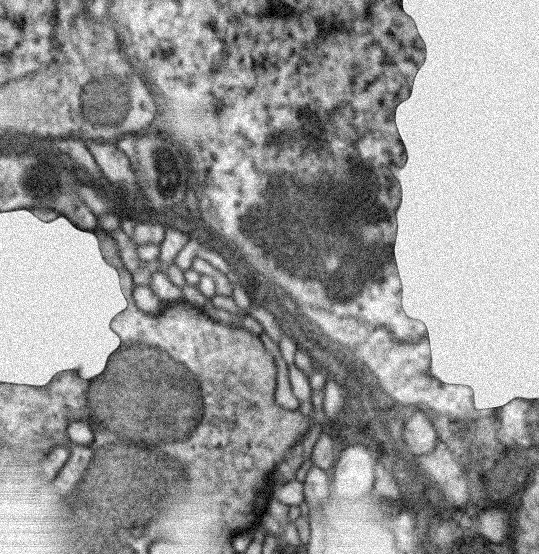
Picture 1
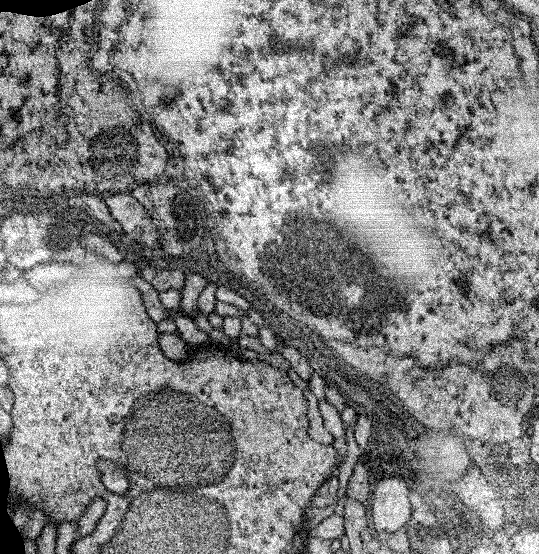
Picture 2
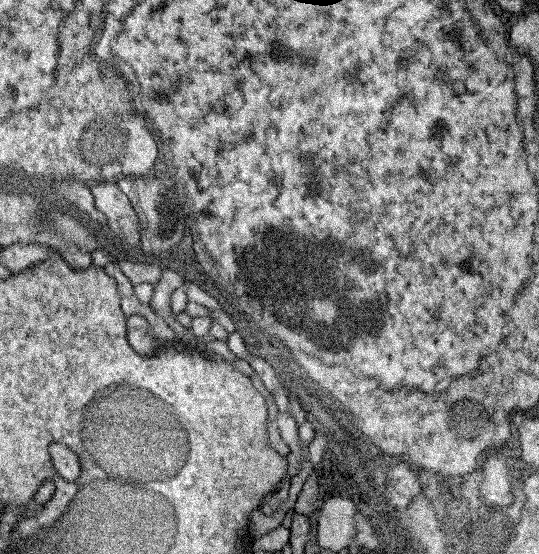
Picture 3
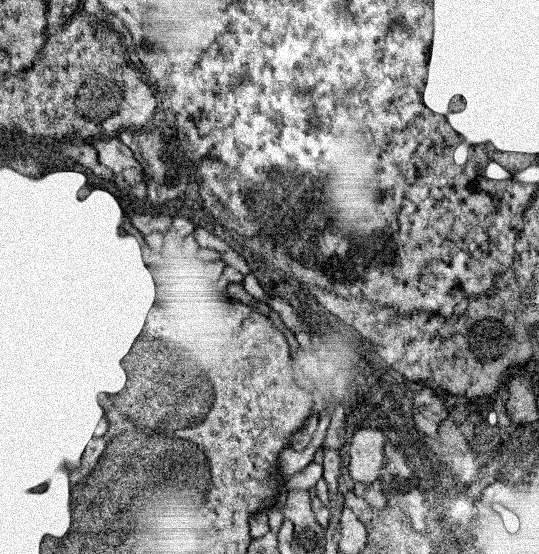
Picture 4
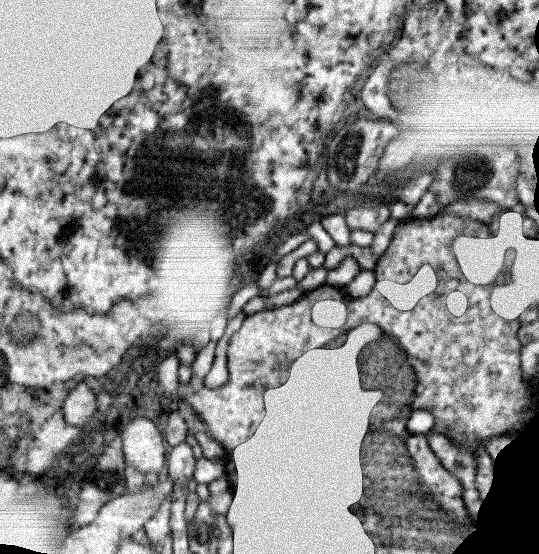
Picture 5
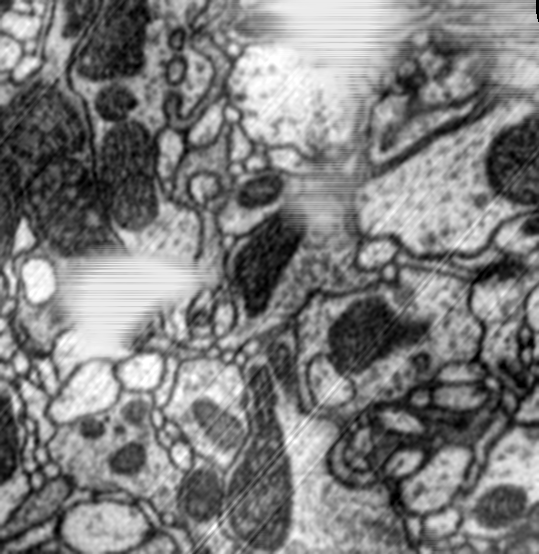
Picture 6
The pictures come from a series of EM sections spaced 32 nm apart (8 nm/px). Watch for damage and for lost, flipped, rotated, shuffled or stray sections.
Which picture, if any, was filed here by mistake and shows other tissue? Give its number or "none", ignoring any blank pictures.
6

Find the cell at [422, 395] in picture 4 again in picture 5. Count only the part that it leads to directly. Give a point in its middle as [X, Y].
[78, 407]

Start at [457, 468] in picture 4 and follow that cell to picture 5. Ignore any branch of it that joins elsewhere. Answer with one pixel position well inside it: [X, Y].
[50, 439]

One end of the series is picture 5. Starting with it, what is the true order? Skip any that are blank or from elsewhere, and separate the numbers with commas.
5, 1, 2, 3, 4

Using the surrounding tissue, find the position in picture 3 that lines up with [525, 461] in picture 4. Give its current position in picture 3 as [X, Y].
[492, 544]

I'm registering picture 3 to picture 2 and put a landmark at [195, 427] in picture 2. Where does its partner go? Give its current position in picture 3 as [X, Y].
[153, 423]

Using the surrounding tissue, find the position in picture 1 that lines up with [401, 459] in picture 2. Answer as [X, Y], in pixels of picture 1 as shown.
[367, 430]

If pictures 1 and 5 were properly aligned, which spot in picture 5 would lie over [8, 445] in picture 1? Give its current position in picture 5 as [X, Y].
[491, 437]

